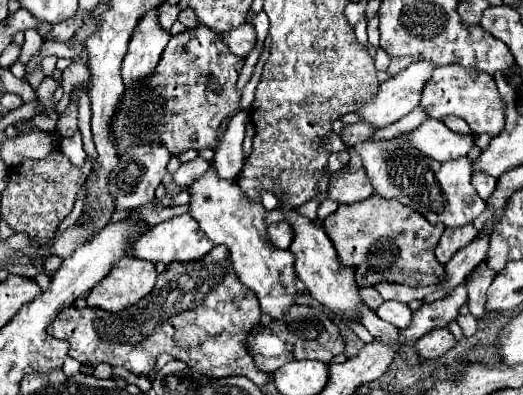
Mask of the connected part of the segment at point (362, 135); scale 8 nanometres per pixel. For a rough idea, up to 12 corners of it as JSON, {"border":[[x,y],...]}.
{"border":[[358,122],[344,128],[342,140],[360,144],[370,140],[378,128]]}

